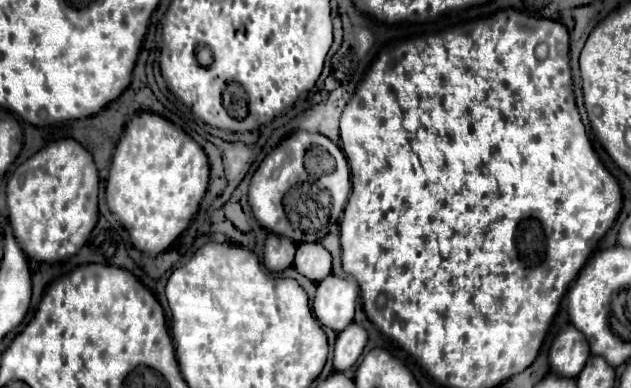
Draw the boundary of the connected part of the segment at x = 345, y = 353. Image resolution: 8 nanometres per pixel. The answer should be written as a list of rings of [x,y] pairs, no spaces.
[[[350,323],[342,333],[338,333],[336,347],[334,347],[334,369],[348,371],[364,351],[368,341],[368,333],[358,323]]]

